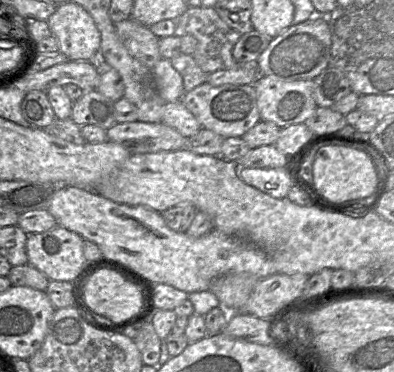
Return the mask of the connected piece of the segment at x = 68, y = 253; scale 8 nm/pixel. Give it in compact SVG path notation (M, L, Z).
M58 225L43 233L29 234L26 242L28 264L46 275L50 281L71 282L77 278L87 261L83 244L84 239L80 235Z

